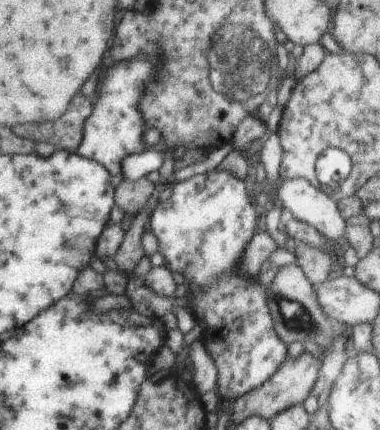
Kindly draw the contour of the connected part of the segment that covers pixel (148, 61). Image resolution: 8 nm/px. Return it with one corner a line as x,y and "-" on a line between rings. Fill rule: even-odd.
141,54
129,62
113,66
107,74
107,80
103,82
103,90
101,90
103,94
95,100
92,113
84,123
84,134
76,153
91,160
95,159
109,171
112,177
122,174
121,161
125,156
143,152
146,148
142,136
147,127
143,124
138,102
150,72
155,67
155,62
157,59
153,56
147,55
145,58

